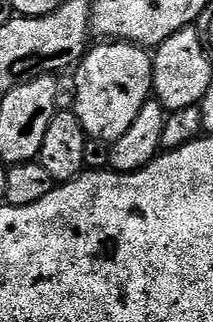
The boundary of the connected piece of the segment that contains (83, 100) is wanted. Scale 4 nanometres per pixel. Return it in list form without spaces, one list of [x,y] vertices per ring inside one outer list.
[[[100,42],[100,45],[89,47],[88,51],[80,57],[78,63],[75,65],[74,73],[76,77],[73,78],[72,84],[76,87],[76,105],[74,105],[74,111],[78,122],[82,122],[82,130],[91,139],[103,140],[105,142],[111,142],[122,138],[122,134],[126,134],[126,130],[130,130],[130,125],[133,124],[134,118],[138,118],[138,110],[142,110],[142,106],[153,95],[152,90],[152,61],[153,57],[150,55],[149,49],[141,48],[139,44],[130,44],[127,42]]]

